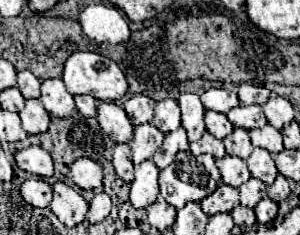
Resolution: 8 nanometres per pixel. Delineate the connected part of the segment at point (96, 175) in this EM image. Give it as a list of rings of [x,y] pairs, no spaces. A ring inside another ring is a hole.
[[[80,157],[74,161],[74,165],[70,167],[70,177],[74,179],[74,183],[80,189],[92,189],[92,191],[100,191],[102,189],[102,165],[88,159],[88,157]]]

